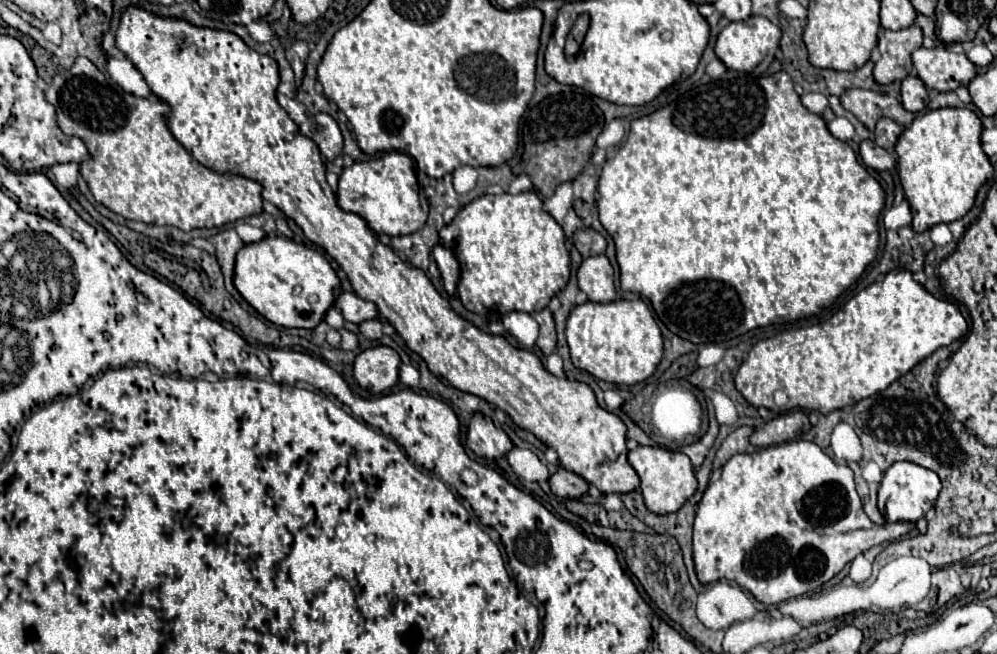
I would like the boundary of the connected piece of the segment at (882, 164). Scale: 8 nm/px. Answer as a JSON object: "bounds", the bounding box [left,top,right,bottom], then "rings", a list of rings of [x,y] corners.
{"bounds":[860,141,894,171],"rings":[[[862,141],[860,143],[860,157],[862,163],[874,171],[890,171],[894,167],[894,157],[888,155],[882,147],[878,147],[874,141]]]}

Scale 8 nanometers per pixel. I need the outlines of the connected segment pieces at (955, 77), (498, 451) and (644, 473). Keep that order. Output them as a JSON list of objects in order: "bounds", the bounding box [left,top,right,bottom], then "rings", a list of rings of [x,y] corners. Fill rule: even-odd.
[{"bounds":[912,47,976,91],"rings":[[[920,47],[912,53],[912,63],[924,85],[936,91],[966,87],[976,77],[976,65],[970,63],[964,53],[946,47]]]},{"bounds":[466,411,514,459],"rings":[[[478,411],[472,413],[468,421],[466,443],[478,457],[486,457],[486,459],[496,459],[514,447],[510,437],[502,429],[494,427],[490,417]]]},{"bounds":[628,445,698,515],"rings":[[[638,445],[628,453],[628,461],[640,477],[640,491],[644,495],[646,507],[652,513],[666,515],[678,511],[698,489],[698,481],[694,477],[694,467],[684,453],[668,451],[662,447],[642,447]]]}]

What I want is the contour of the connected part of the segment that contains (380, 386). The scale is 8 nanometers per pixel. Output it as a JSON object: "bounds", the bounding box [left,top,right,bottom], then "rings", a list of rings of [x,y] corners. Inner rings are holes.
{"bounds":[354,345,398,395],"rings":[[[376,345],[354,359],[354,379],[362,389],[378,395],[398,383],[398,367],[398,353],[386,345]]]}

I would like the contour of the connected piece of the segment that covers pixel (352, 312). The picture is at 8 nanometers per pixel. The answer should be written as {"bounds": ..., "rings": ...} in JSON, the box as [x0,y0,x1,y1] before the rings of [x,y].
{"bounds":[332,293,378,323],"rings":[[[340,293],[332,307],[338,309],[346,321],[352,321],[352,323],[362,323],[366,319],[378,319],[376,305],[372,301],[364,301],[356,297],[354,293]]]}

